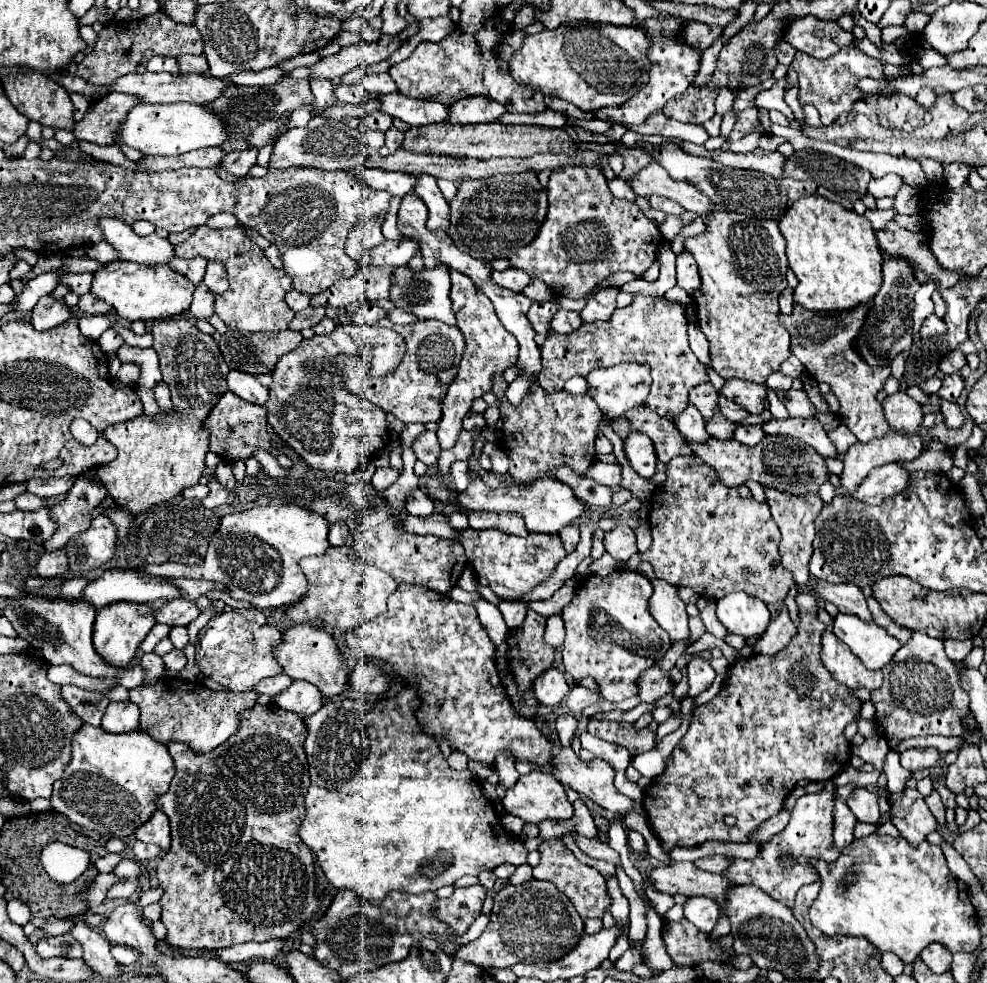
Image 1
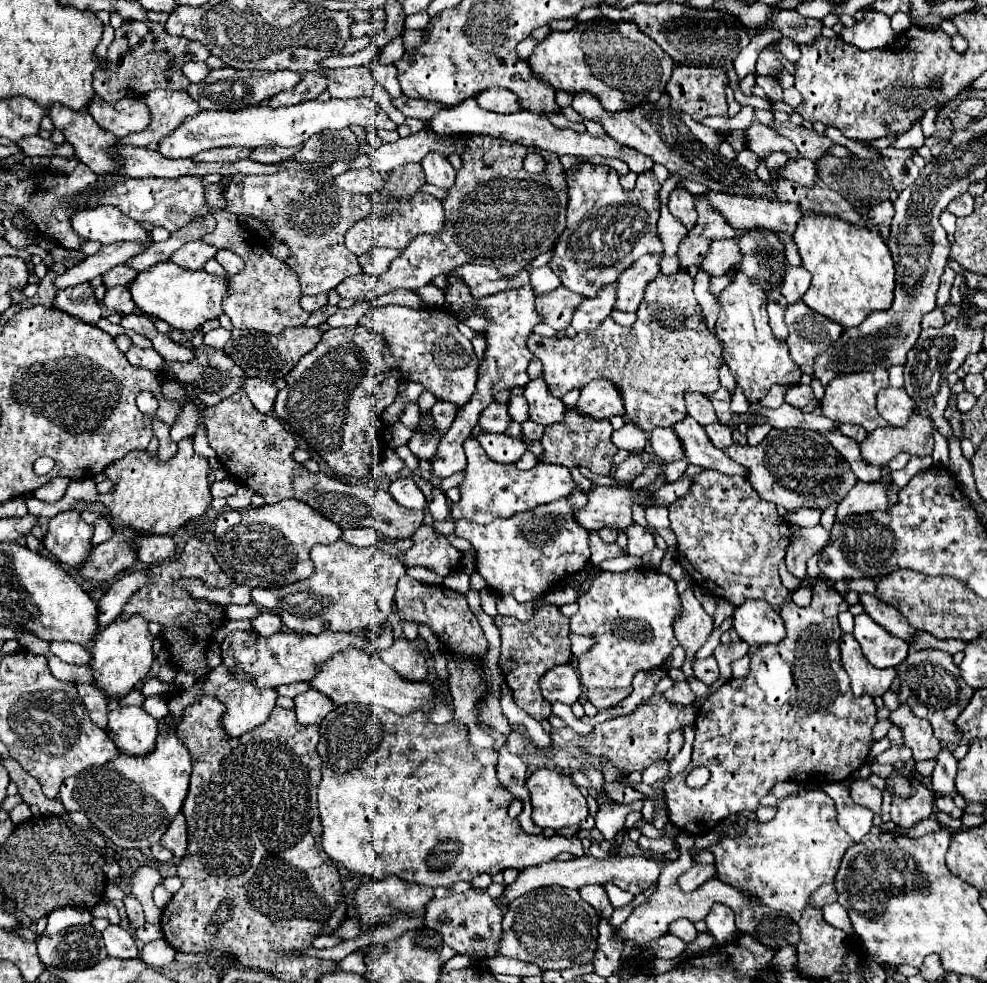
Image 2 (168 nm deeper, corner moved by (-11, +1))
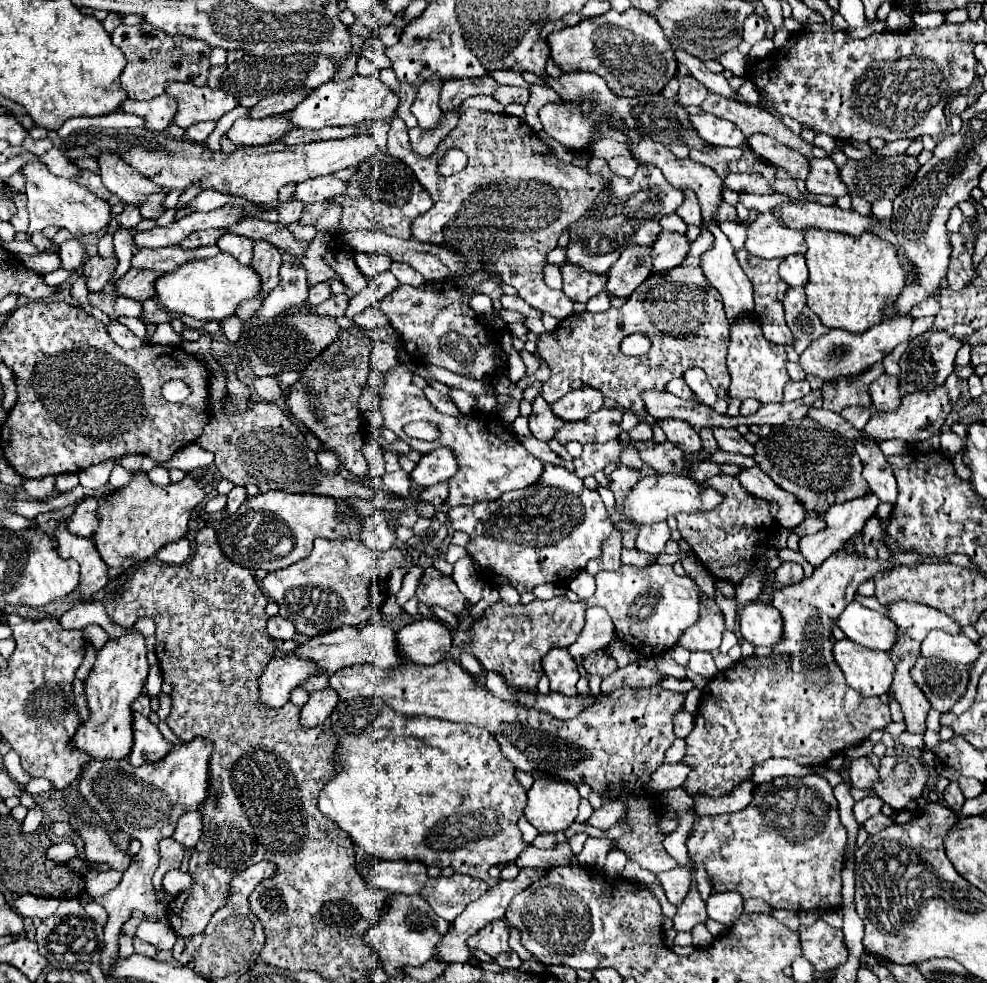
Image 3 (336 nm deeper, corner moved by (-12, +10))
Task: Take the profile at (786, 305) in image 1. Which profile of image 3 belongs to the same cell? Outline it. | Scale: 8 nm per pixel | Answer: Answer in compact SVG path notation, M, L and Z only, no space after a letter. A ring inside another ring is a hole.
M794 254L794 256L786 256L778 268L780 278L788 284L788 286L804 286L806 284L806 276L808 276L808 268L806 268L806 260L802 254Z

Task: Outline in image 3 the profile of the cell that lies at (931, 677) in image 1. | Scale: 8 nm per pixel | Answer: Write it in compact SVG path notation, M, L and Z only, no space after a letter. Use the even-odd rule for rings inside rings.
M920 656L910 674L930 706L940 714L950 712L968 686L968 668L962 668L962 664L950 668L946 662L934 658Z

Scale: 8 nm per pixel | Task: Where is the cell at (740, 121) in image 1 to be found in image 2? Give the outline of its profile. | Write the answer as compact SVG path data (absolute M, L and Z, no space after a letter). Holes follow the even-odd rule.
M757 119L745 131L745 141L747 141L747 149L757 153L759 157L769 157L773 151L783 151L783 153L787 153L789 161L799 159L797 147L789 139L781 137L777 131L769 129L767 125L759 123Z

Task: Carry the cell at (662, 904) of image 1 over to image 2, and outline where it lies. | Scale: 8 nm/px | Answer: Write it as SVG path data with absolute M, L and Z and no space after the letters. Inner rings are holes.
M677 919L677 921L673 921L671 923L671 933L675 933L677 937L681 937L683 941L695 941L697 939L697 929L695 929L695 925L691 923L691 921L687 921L687 919Z

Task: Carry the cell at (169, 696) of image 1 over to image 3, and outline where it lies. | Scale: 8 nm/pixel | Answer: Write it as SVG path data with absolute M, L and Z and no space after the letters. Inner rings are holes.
M296 656L272 658L258 678L258 702L268 708L282 708L288 702L290 690L296 688L300 680L306 680L306 676L312 674L318 674L318 670L314 670L314 666L310 666L310 662L306 660L300 660Z

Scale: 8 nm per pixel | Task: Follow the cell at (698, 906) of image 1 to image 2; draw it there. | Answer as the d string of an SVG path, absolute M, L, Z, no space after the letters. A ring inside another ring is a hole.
M715 903L709 911L709 915L705 917L705 923L711 931L711 935L717 939L717 943L731 943L739 937L737 933L737 927L735 927L735 913L725 907L725 905L719 905Z

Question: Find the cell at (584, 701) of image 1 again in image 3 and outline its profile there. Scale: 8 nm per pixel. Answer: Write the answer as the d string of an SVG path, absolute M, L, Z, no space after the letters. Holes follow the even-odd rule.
M628 664L624 668L618 668L618 672L606 676L602 680L602 692L612 692L618 688L648 688L654 686L660 678L660 670L650 670L640 664Z

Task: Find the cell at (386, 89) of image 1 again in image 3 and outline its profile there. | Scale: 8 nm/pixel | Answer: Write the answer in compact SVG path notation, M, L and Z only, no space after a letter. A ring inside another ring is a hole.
M374 38L368 48L362 48L360 54L362 54L362 52L364 52L364 56L366 56L378 70L390 68L390 60L388 60L388 56L384 54L384 46L382 46L382 42L380 42L378 38Z

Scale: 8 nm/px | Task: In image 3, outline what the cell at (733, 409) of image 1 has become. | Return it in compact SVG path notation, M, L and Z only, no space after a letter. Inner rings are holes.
M700 368L686 370L686 372L684 372L684 380L686 380L686 384L692 388L692 392L694 392L704 404L708 404L708 406L714 406L714 404L716 404L718 396L716 396L714 388L710 386L706 374L704 374Z

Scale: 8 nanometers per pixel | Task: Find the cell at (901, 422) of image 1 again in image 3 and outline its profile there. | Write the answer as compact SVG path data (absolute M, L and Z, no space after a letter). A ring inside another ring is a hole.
M882 374L878 380L874 380L870 388L872 396L872 410L878 412L894 412L900 406L900 392L898 392L898 378L890 374Z

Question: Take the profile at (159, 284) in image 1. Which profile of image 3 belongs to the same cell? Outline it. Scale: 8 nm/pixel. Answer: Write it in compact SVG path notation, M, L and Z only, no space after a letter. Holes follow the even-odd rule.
M220 252L214 258L184 262L182 268L166 272L166 276L162 274L154 282L154 288L158 304L174 316L192 316L222 322L226 316L236 312L236 306L242 300L250 300L258 294L260 280L250 266L242 266L230 254Z

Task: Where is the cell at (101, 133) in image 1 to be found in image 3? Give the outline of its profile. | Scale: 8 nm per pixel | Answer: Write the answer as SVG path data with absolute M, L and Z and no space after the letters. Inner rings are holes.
M168 82L166 94L178 104L172 124L180 128L188 128L202 120L220 120L226 112L238 106L232 96L226 96L226 92L208 86Z

